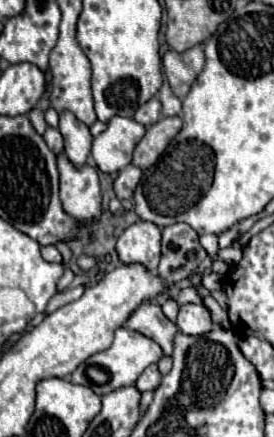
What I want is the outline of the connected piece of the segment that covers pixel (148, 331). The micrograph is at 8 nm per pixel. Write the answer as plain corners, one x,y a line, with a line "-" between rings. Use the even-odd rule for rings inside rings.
153,301
141,303
125,321
125,327
139,331
141,335
153,339
155,343
161,345
165,355
173,353
173,337
177,333
177,327
173,321
169,321
161,307

